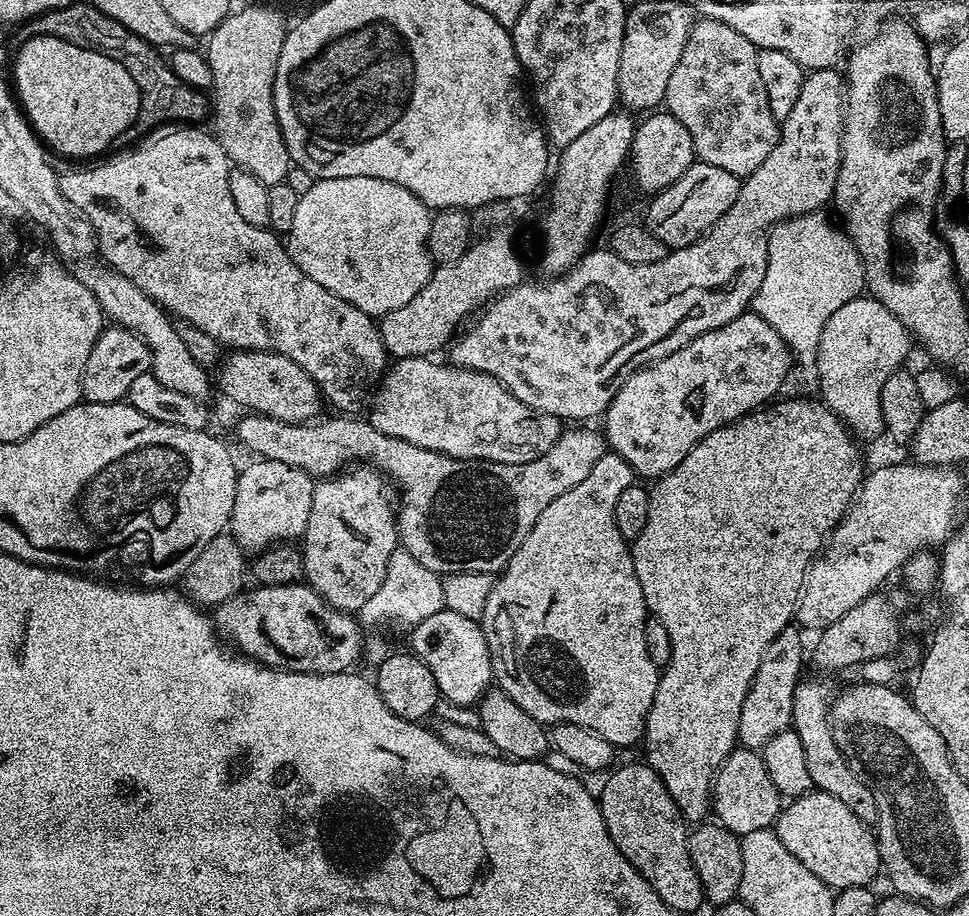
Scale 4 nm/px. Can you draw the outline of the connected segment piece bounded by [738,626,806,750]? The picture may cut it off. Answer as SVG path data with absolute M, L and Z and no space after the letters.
M789 626L770 642L766 654L762 654L762 662L758 666L758 674L754 676L754 682L746 696L746 702L742 704L742 714L738 722L739 743L745 748L762 750L770 738L789 731L792 728L792 707L794 706L794 690L802 679L800 667L806 660L806 648L804 652L804 640L801 629Z

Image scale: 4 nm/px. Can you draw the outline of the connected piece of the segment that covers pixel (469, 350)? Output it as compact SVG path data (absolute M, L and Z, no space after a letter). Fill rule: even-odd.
M818 68L805 75L802 91L798 94L798 102L794 102L794 110L790 110L790 114L780 124L780 141L776 143L774 150L770 150L770 158L766 158L766 162L762 162L762 166L758 166L758 170L743 177L738 190L738 198L734 198L734 206L730 206L730 210L726 210L726 214L722 214L722 218L718 218L718 222L714 222L711 230L699 236L693 244L685 248L673 248L666 258L662 258L658 262L650 262L646 266L634 266L630 262L622 262L622 258L618 258L618 254L614 254L610 250L604 250L604 252L589 250L584 253L581 260L576 261L573 268L549 279L547 281L549 284L527 284L527 282L514 284L508 291L501 292L475 317L475 320L477 319L476 328L465 327L453 339L450 345L451 363L458 368L469 368L475 372L493 376L495 380L502 382L502 386L506 386L506 390L510 390L510 394L514 394L514 398L526 402L526 406L544 412L548 416L557 416L561 422L592 422L595 416L596 419L603 417L614 394L618 394L618 390L624 385L626 378L630 378L645 364L666 358L670 354L674 354L674 350L682 350L682 346L694 342L694 338L698 338L718 326L726 326L726 322L749 311L752 307L752 299L758 294L758 286L762 286L762 278L766 278L769 232L784 220L821 211L825 207L824 203L827 200L829 203L836 195L836 179L842 158L842 134L844 133L846 107L846 80L841 73L840 76L838 73L836 68Z

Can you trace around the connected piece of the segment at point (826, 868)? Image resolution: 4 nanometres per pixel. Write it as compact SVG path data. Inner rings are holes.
M813 790L789 799L781 807L774 831L782 842L782 846L786 846L786 850L790 850L790 854L794 854L794 858L798 858L798 862L802 862L802 866L806 866L806 870L810 870L810 874L814 874L823 884L833 890L850 886L868 886L873 883L871 880L876 875L881 875L880 842L877 833L869 825L862 823L858 814L854 814L854 810L850 810L850 806L838 802L838 798L834 798L830 794Z

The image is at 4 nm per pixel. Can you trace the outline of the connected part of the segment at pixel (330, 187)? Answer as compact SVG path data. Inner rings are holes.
M326 178L316 180L310 190L300 193L294 226L286 234L292 260L318 286L326 286L338 298L358 306L366 315L379 318L406 306L432 276L434 261L428 252L433 213L406 186L382 178Z

